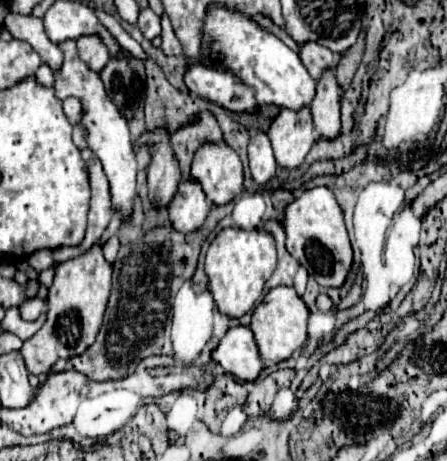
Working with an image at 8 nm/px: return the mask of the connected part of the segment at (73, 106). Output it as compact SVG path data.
M65 98L65 100L63 100L63 112L65 112L67 120L75 126L75 124L81 120L83 108L81 108L81 104L79 104L77 98Z

